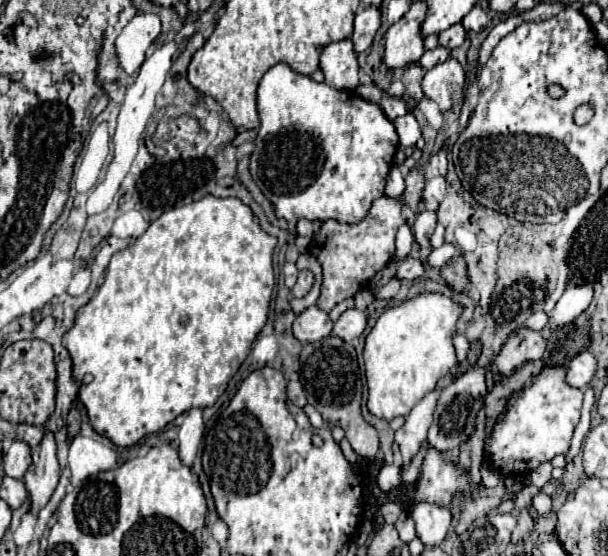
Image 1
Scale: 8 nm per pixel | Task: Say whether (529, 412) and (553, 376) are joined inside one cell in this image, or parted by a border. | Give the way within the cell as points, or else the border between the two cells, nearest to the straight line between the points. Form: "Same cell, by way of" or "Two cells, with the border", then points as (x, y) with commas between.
Same cell, by way of (535, 396)

